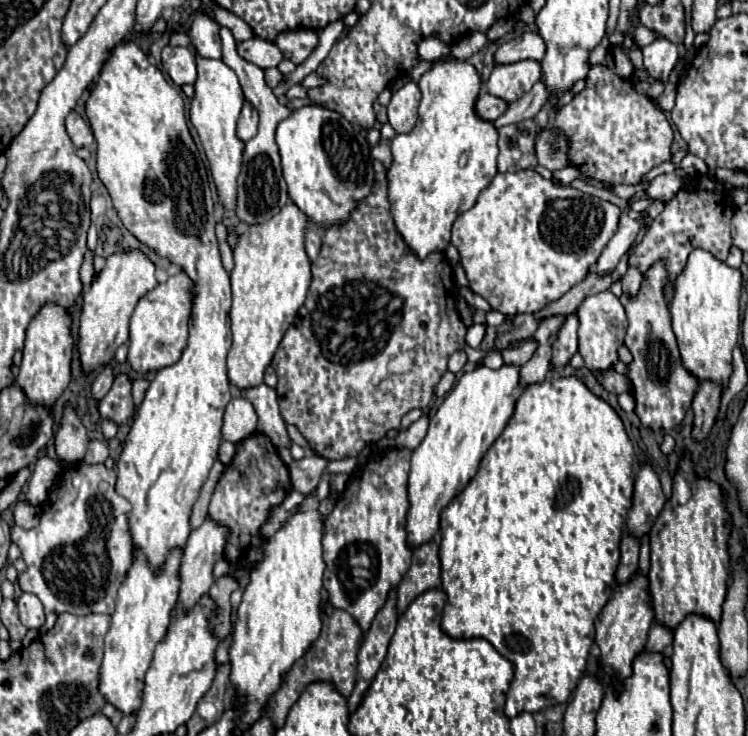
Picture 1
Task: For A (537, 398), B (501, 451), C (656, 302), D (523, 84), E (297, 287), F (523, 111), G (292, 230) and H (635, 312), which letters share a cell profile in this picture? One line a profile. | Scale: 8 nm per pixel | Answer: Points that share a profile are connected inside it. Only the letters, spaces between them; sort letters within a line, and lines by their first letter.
A B
C H
D
E G
F

